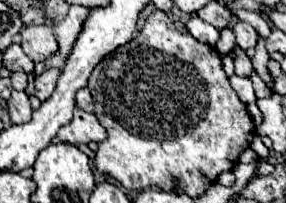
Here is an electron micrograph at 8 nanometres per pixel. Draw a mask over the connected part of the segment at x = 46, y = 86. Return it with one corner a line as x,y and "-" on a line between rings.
50,68
50,70
42,72
40,76
36,76
36,78
34,78
34,88
36,88
34,94
36,94
40,100
46,100
46,98
54,92
56,82
58,82
58,76
60,76
60,70
58,70
58,68

